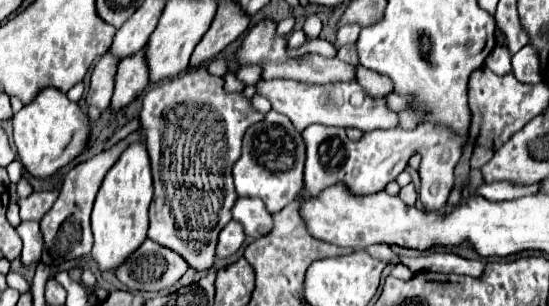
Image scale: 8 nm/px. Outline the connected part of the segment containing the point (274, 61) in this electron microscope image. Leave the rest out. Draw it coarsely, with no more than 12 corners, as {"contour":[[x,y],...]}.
{"contour":[[272,19],[246,31],[240,65],[262,79],[352,81],[354,65],[306,53],[288,55]]}

